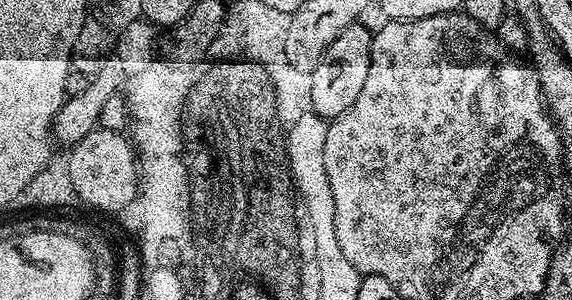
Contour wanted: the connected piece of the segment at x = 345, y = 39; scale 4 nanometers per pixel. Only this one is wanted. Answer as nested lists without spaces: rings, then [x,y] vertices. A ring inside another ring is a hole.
[[[363,22],[351,24],[337,38],[333,38],[333,46],[325,50],[321,62],[312,71],[312,94],[310,111],[317,113],[324,120],[330,122],[336,116],[345,114],[365,87],[365,77],[369,75],[369,62],[371,61],[372,29],[367,29]]]

